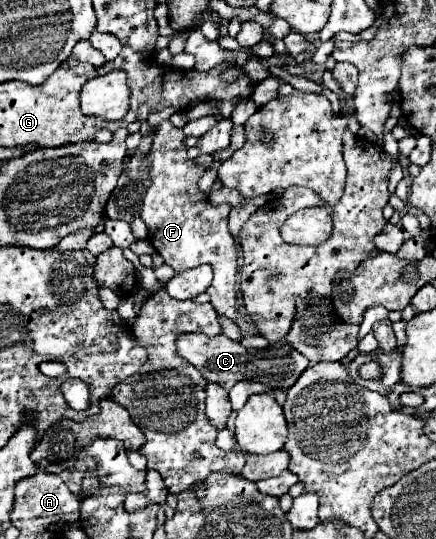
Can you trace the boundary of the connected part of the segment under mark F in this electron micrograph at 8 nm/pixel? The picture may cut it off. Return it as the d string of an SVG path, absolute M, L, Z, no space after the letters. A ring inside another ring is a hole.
M161 121L153 133L153 143L147 153L147 161L151 163L149 175L151 185L147 189L141 219L149 227L149 241L157 249L157 253L165 259L197 259L199 263L213 265L215 277L209 285L207 293L211 297L211 305L221 317L235 321L237 317L237 247L235 239L227 229L227 215L231 211L229 205L213 207L209 197L199 191L197 179L205 173L205 167L197 167L193 159L187 157L187 149L183 147L185 135L181 129L173 127L171 121ZM177 255L177 257L173 257Z

